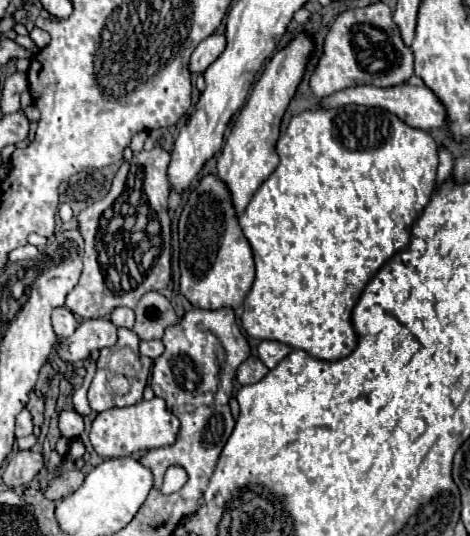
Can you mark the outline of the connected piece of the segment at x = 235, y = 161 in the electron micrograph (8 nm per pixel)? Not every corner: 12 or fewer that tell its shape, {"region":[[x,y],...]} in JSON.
{"region":[[313,42],[279,50],[217,160],[237,216],[279,164],[281,118]]}

